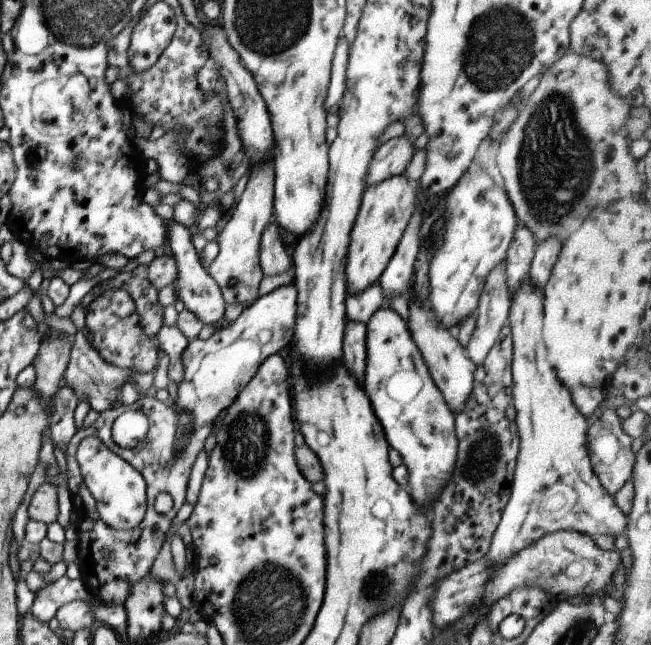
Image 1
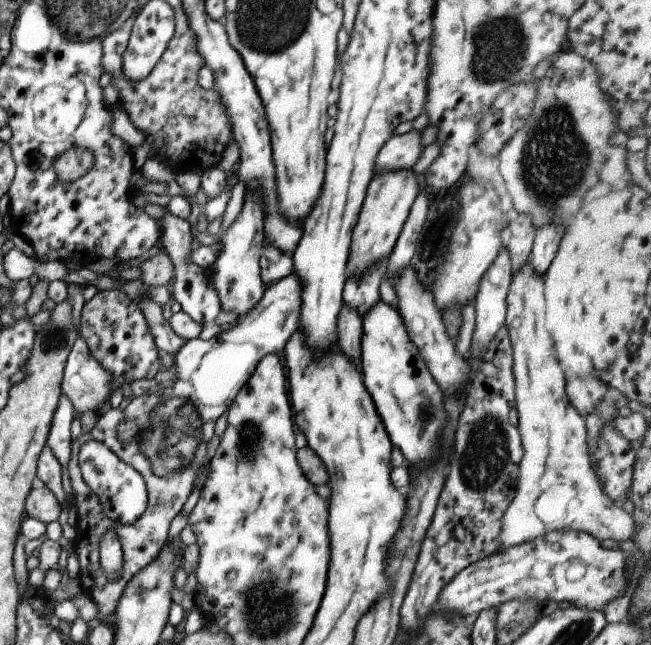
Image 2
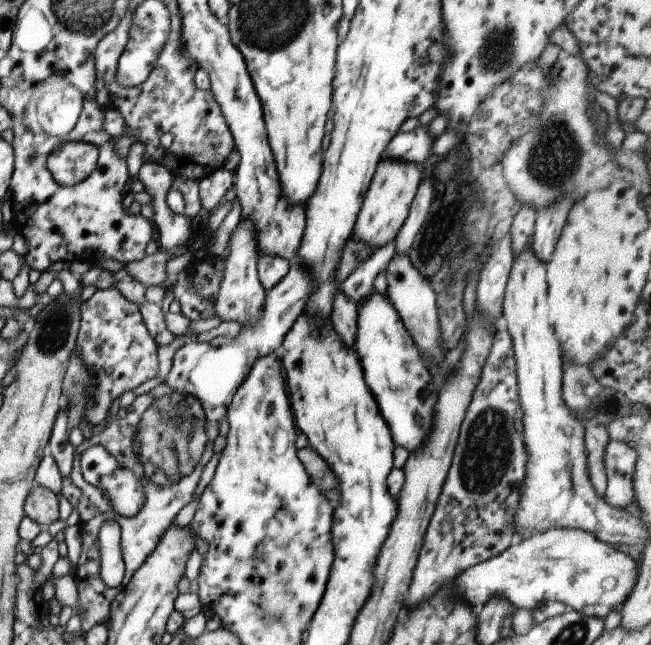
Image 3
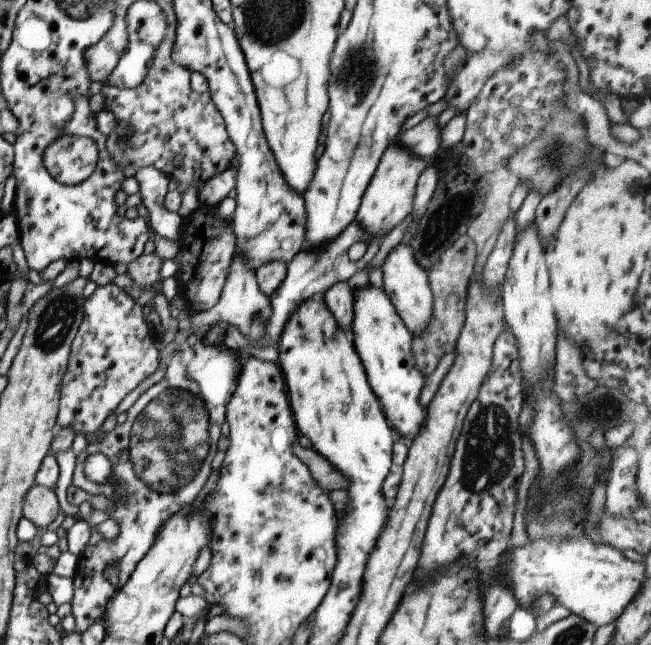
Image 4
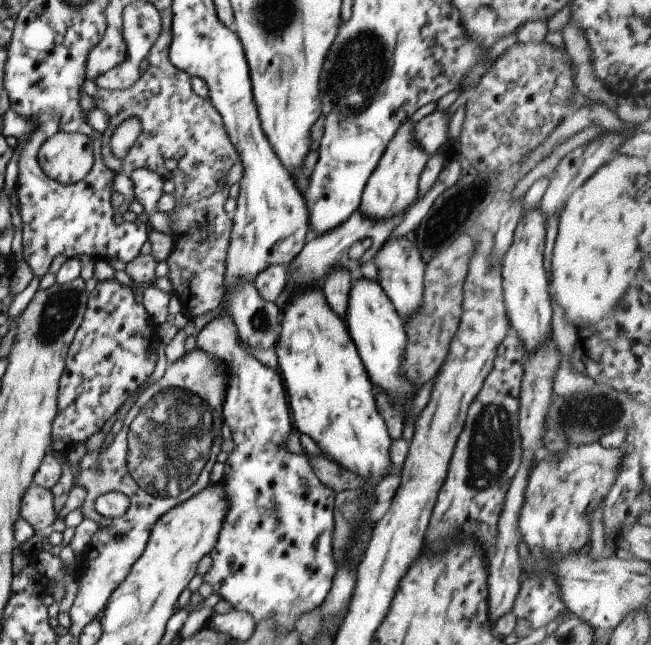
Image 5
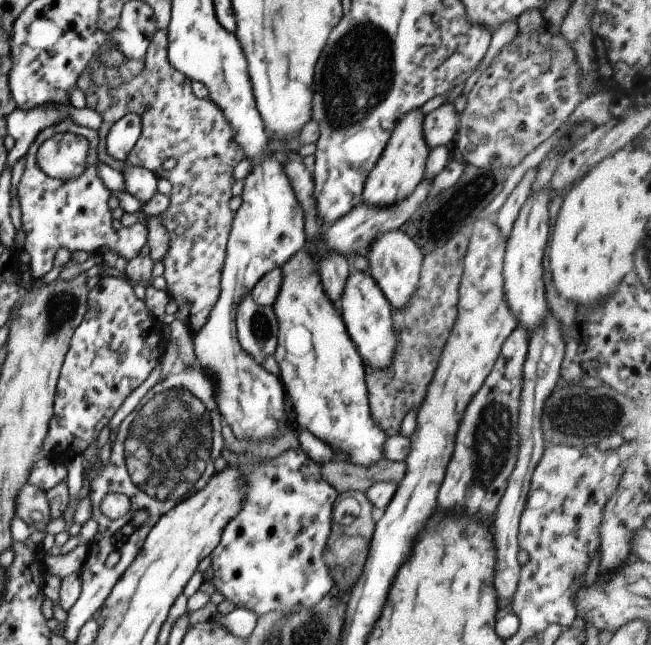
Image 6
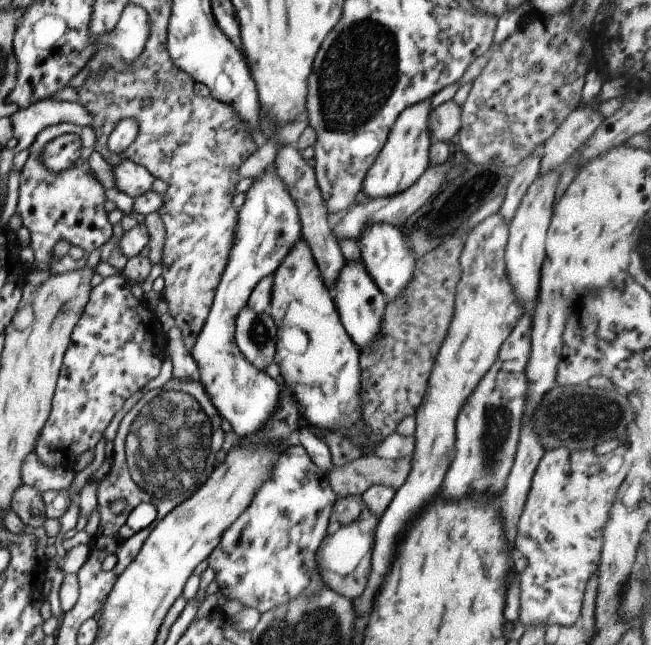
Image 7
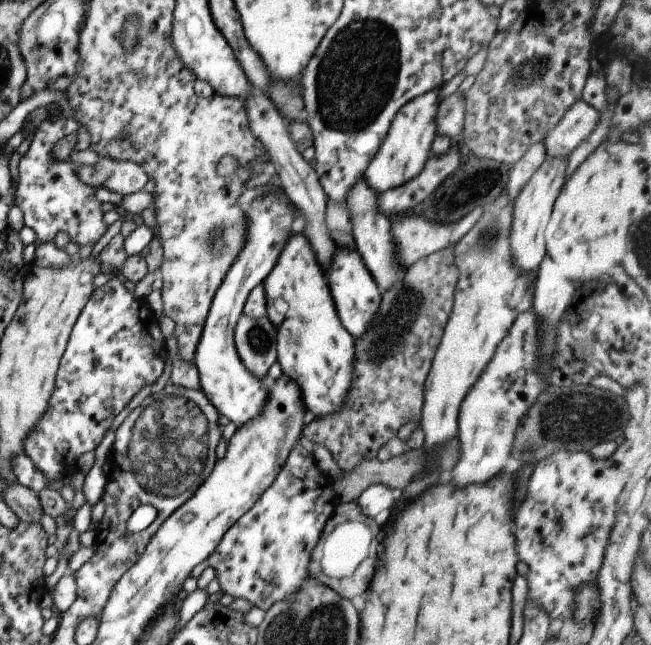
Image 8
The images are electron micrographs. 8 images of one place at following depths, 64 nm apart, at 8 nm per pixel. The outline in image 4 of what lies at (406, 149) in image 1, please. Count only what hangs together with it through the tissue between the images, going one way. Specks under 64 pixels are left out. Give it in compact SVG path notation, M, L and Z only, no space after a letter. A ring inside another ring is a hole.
M426 116L412 128L400 132L398 142L423 160L436 154L440 146L440 130L437 116Z

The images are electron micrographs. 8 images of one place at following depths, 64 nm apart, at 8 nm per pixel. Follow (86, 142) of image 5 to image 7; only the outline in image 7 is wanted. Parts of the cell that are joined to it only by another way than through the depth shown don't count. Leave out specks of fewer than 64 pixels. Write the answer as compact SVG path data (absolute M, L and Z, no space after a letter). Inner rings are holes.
M67 133L55 136L42 150L42 163L53 172L59 172L78 164L81 152L80 138Z

